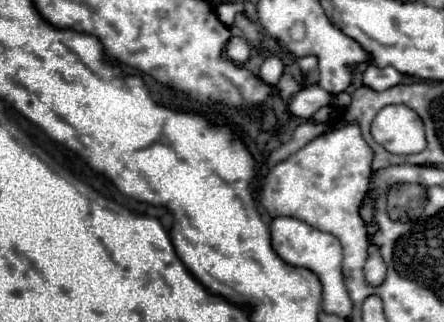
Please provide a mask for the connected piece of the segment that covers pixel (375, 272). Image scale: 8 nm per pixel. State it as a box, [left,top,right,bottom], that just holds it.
[365,246,387,286]

